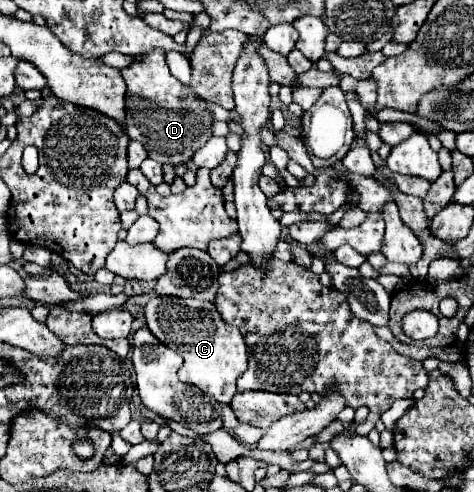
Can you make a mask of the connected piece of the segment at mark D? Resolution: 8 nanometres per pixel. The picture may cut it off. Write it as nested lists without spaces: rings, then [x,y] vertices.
[[[156,50],[140,56],[136,64],[122,70],[128,86],[126,94],[126,124],[124,130],[130,140],[140,142],[148,156],[160,164],[188,164],[196,150],[200,150],[212,138],[212,114],[208,104],[174,78],[168,70],[164,52]]]

